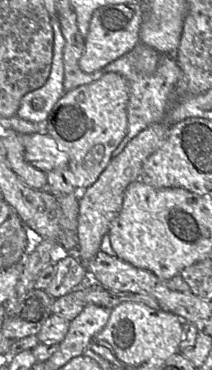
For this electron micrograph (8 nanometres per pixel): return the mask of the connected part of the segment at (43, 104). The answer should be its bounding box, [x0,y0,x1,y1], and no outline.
[17,18,65,124]

